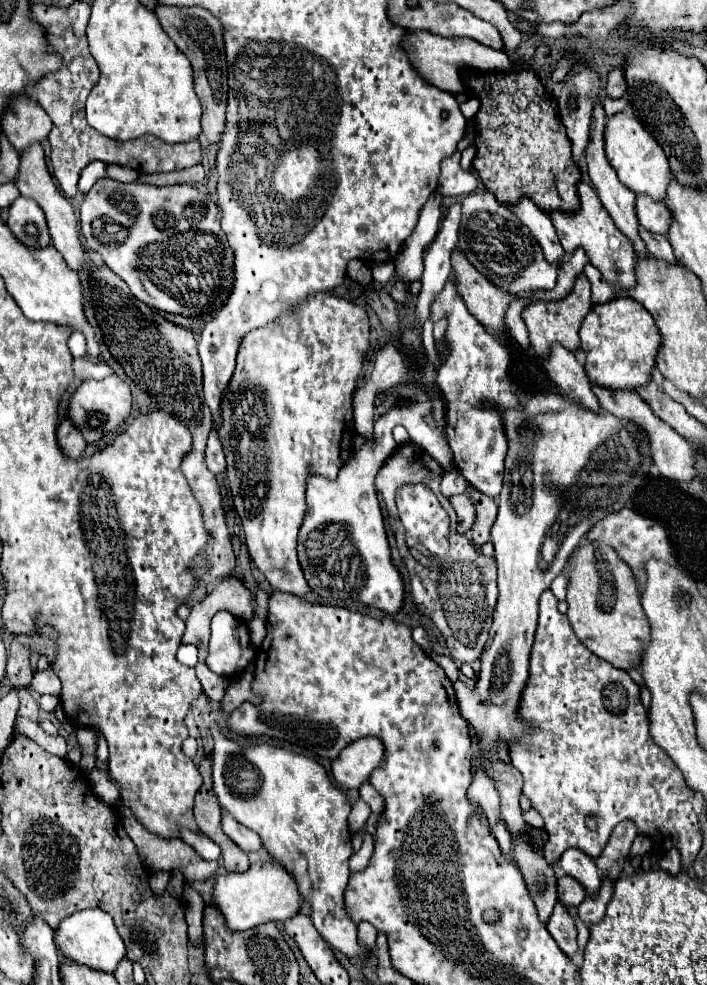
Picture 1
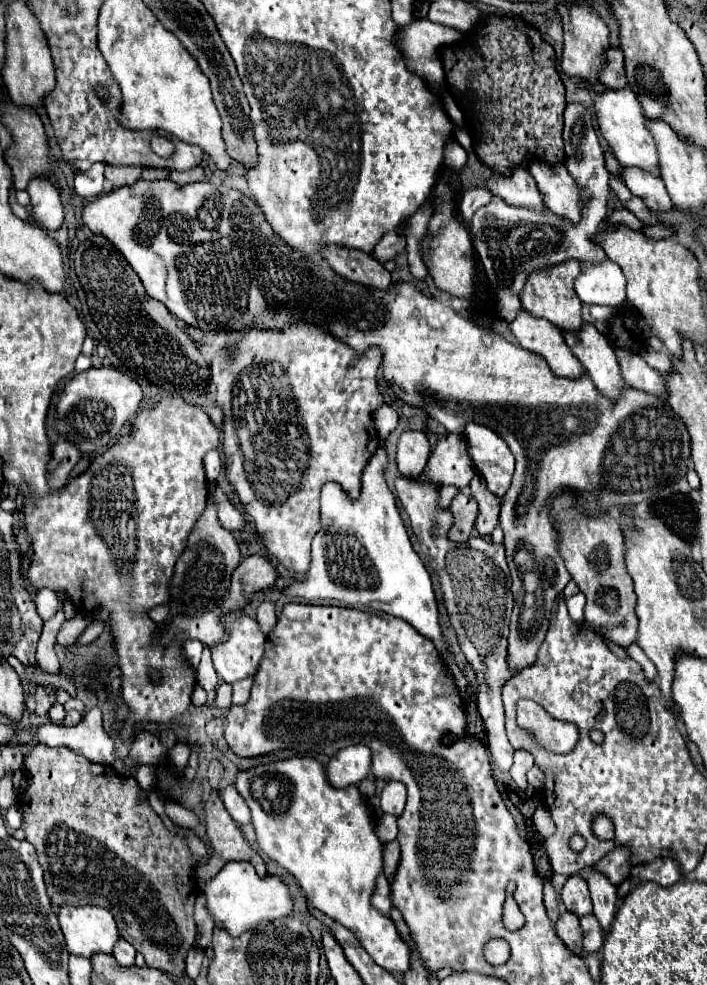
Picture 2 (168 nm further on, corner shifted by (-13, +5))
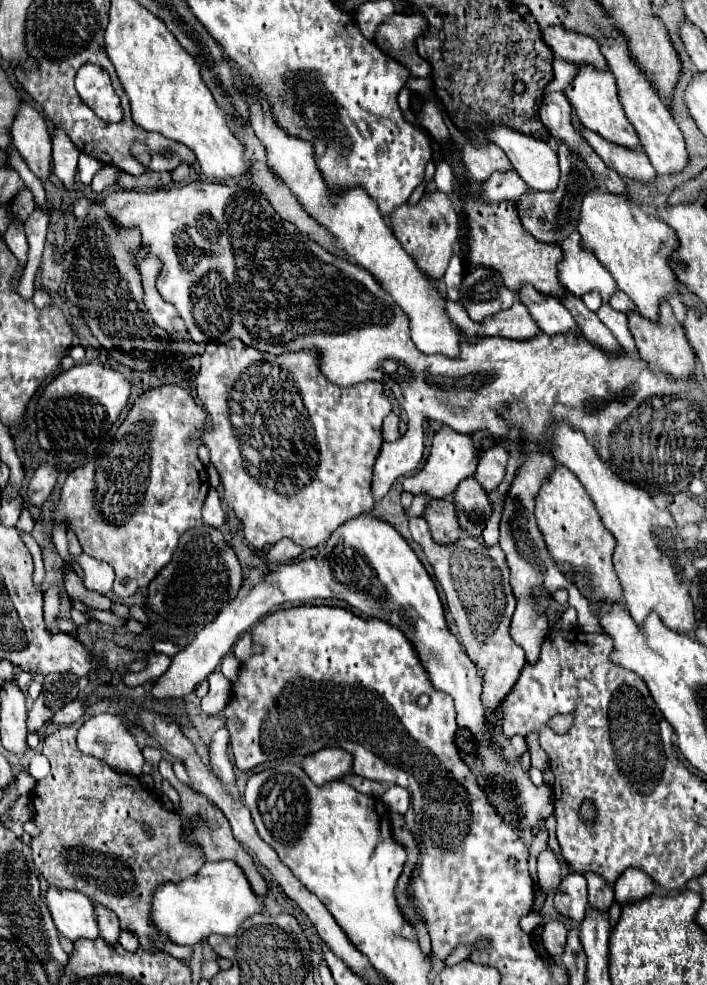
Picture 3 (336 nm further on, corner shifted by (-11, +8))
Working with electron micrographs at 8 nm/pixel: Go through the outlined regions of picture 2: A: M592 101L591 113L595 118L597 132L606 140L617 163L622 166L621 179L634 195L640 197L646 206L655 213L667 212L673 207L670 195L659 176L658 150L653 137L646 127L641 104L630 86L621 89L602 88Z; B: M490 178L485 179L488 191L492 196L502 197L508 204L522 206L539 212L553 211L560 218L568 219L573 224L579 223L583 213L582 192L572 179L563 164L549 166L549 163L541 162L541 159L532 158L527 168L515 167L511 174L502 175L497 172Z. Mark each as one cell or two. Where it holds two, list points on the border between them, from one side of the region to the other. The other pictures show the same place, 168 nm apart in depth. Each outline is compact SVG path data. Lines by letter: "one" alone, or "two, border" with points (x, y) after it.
A: two, border (623, 168), (635, 166), (658, 173)
B: two, border (527, 168), (537, 187), (541, 201), (547, 209)

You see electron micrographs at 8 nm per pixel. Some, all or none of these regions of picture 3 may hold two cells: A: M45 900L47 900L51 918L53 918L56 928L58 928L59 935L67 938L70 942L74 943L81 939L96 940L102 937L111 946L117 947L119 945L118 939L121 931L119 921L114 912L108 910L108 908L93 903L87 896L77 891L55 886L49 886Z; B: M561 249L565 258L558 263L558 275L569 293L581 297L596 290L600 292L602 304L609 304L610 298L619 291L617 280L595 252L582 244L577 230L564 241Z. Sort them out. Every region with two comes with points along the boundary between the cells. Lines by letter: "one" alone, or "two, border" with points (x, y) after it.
A: two, border (94, 903), (93, 906), (96, 912), (100, 936)
B: one

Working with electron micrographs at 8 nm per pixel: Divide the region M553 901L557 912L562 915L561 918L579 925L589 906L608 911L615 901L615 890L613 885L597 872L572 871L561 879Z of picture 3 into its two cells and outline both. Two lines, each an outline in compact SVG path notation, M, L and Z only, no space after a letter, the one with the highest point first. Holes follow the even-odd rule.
M572 871L561 879L554 894L554 907L562 915L561 918L579 925L584 920L589 907L589 893L582 873Z
M584 871L582 873L587 883L589 893L589 906L595 906L599 910L608 911L615 901L615 890L611 883L603 879L597 872Z

